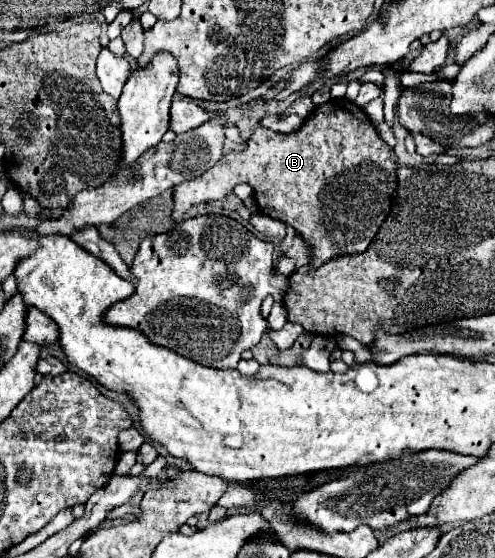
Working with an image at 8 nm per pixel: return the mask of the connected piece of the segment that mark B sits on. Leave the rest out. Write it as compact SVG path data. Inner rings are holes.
M332 99L316 107L294 133L278 133L266 127L258 127L250 137L244 151L230 151L212 169L194 181L184 181L174 187L174 221L182 221L182 215L200 203L224 199L238 183L254 187L256 201L264 215L292 225L312 245L312 265L322 265L332 257L362 253L372 243L382 221L390 211L390 197L396 189L396 157L368 115L350 103L348 99Z

